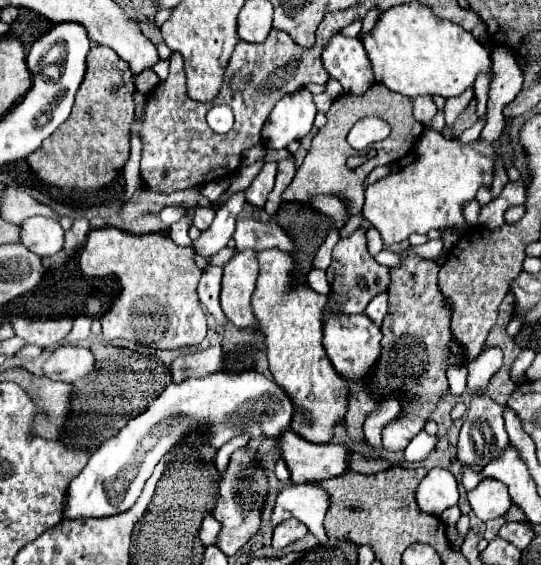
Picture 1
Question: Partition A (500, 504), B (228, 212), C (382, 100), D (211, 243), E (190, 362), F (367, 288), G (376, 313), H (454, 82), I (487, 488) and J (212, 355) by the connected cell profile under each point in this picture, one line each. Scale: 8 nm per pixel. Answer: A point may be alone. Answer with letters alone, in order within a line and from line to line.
A I
B D
C
E J
F
G
H

